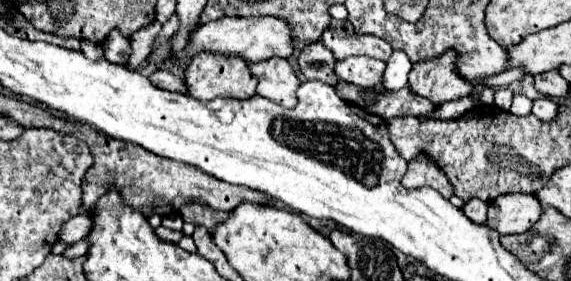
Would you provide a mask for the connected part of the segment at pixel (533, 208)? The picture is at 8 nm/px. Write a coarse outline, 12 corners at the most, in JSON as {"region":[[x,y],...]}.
{"region":[[534,195],[496,197],[488,225],[500,235],[524,233],[540,219]]}

